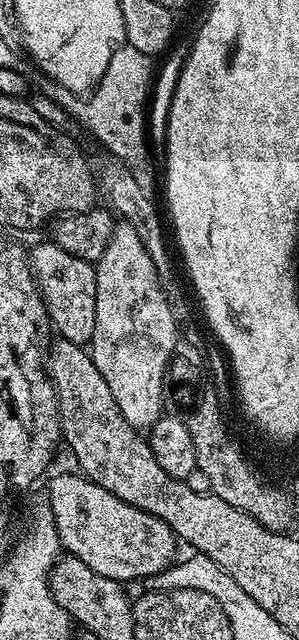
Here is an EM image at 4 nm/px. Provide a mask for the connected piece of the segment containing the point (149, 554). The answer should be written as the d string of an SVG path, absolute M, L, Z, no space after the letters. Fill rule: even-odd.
M79 473L56 474L52 479L50 478L47 479L49 482L46 485L46 491L50 506L53 508L54 524L60 537L61 547L78 560L82 560L86 568L94 568L98 576L106 576L115 582L129 584L128 582L134 581L135 578L152 578L155 574L156 577L163 575L164 571L172 565L177 557L178 539L162 520L158 520L145 510L138 509L137 506L118 500L113 494L106 492L106 488L94 484L89 478Z

